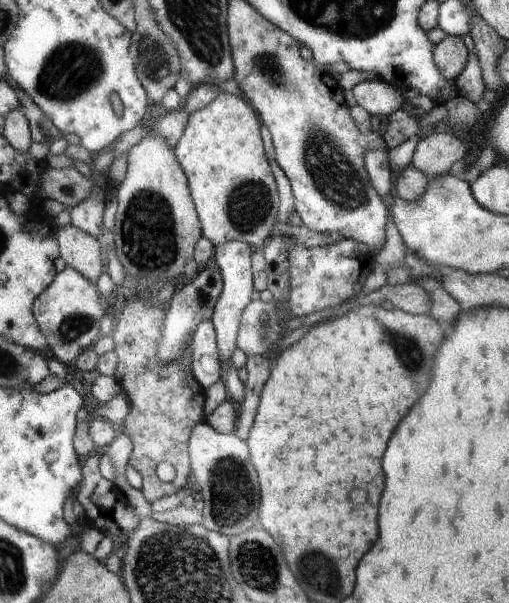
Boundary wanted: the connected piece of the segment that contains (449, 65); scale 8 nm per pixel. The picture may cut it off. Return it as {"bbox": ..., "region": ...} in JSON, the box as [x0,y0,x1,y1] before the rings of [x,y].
{"bbox":[433,35,468,80],"region":[[[446,35],[437,42],[433,50],[433,61],[446,79],[454,80],[468,61],[468,53],[461,37]]]}

